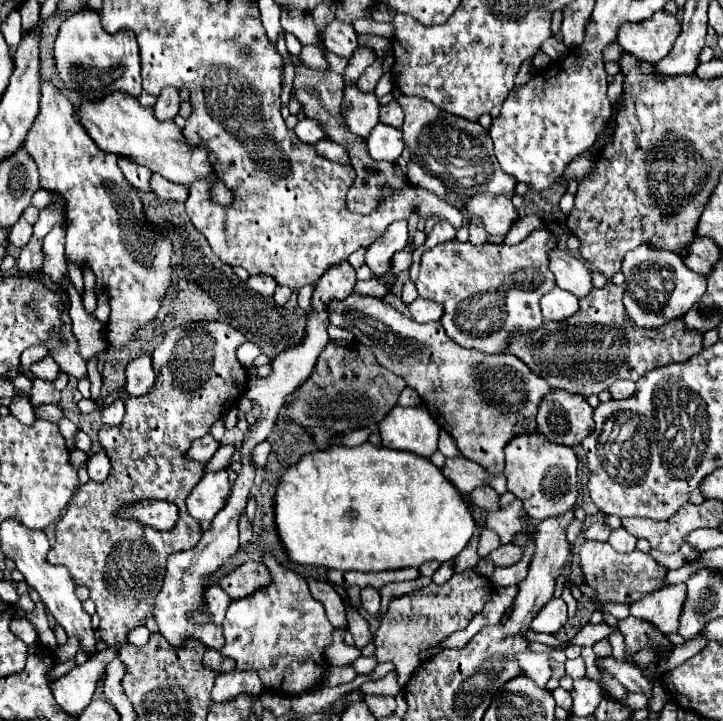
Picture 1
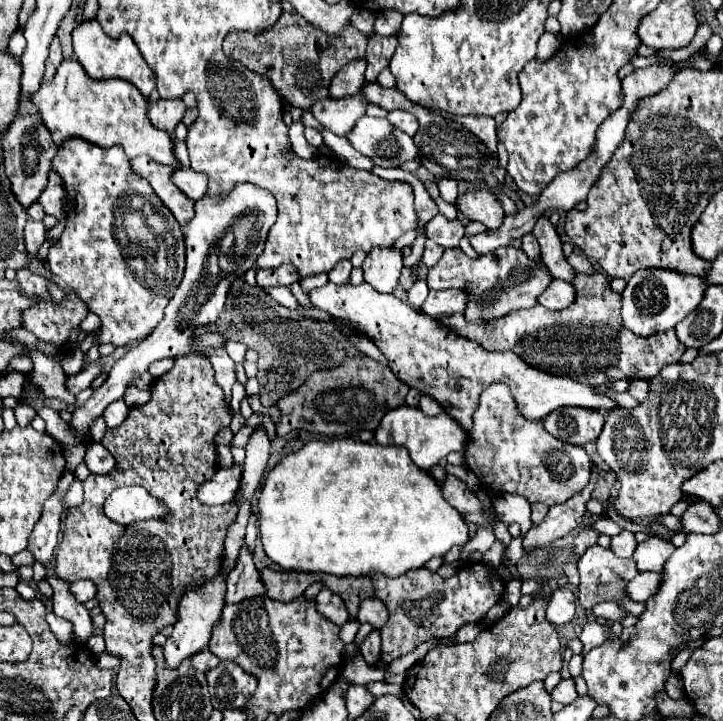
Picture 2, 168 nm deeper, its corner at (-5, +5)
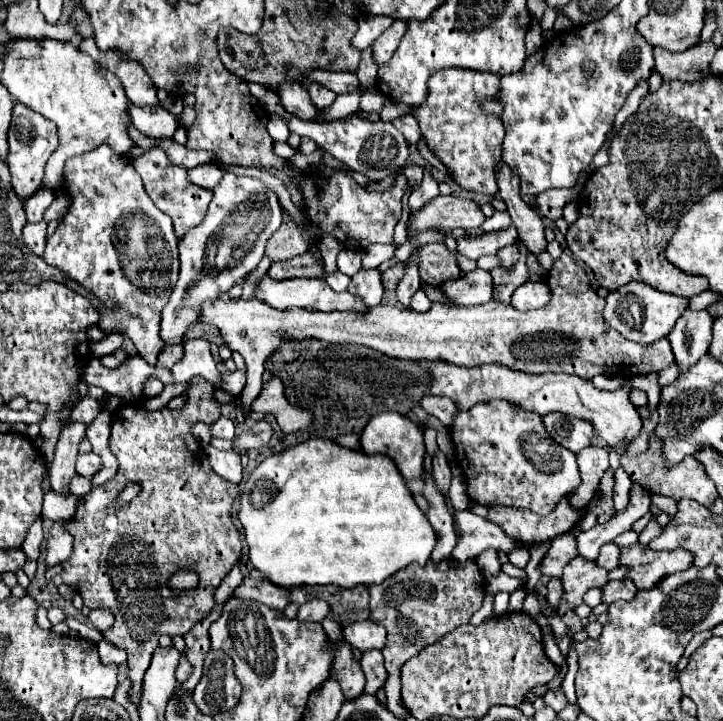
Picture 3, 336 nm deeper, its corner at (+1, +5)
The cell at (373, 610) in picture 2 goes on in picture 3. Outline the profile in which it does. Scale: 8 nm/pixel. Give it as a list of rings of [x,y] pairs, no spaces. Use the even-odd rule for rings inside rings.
[[[367,620],[367,622],[355,622],[347,628],[343,628],[343,638],[357,650],[381,650],[385,646],[385,630],[383,626]]]

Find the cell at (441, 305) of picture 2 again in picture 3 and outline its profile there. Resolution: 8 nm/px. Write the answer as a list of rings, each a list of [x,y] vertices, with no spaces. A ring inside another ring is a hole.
[[[475,268],[473,272],[463,274],[455,282],[443,282],[443,286],[439,288],[453,304],[477,306],[477,304],[487,304],[491,300],[493,282],[489,270]]]

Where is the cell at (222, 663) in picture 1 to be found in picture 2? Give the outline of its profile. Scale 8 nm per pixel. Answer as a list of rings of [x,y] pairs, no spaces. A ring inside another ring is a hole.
[[[207,648],[205,650],[201,650],[201,652],[197,652],[195,656],[193,656],[193,666],[197,668],[197,670],[201,670],[201,672],[209,672],[209,670],[213,670],[217,664],[219,664],[219,658],[215,656],[215,654],[211,654]]]

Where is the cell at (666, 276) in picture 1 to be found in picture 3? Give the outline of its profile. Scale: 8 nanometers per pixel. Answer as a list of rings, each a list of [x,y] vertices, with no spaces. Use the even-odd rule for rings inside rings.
[[[629,282],[627,286],[621,286],[619,290],[615,290],[607,296],[607,306],[603,310],[603,318],[613,330],[617,330],[627,340],[633,340],[639,344],[651,344],[661,338],[667,338],[667,334],[675,326],[677,318],[687,310],[687,302],[689,300],[675,298],[673,294],[663,294],[647,284]]]

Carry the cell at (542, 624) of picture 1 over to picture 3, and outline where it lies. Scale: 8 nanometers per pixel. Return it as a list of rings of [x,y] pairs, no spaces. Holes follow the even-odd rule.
[[[551,578],[549,582],[547,582],[547,590],[549,590],[549,594],[547,594],[547,600],[557,608],[559,606],[559,600],[561,600],[561,596],[563,596],[563,586],[561,586],[561,580],[559,578]]]

